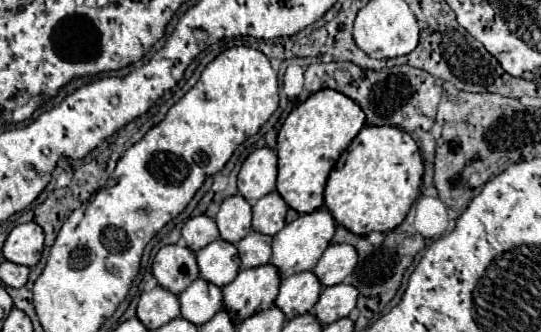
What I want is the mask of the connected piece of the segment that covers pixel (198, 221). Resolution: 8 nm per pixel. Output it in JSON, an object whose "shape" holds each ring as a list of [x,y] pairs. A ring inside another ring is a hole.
{"shape":[[[195,216],[187,220],[187,224],[181,230],[181,236],[185,238],[187,248],[197,252],[207,244],[215,242],[219,238],[219,230],[215,226],[215,220],[211,220],[209,216]]]}

